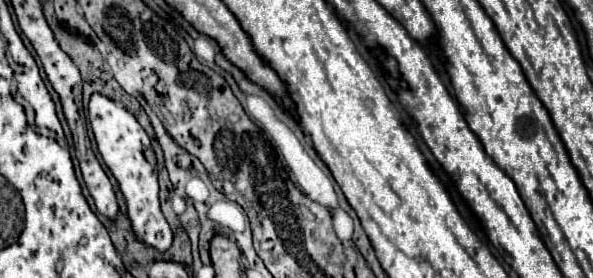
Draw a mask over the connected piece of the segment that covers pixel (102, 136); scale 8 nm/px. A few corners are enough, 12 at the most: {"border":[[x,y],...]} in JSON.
{"border":[[95,93],[89,121],[147,247],[173,233],[159,209],[151,143],[123,105]]}

